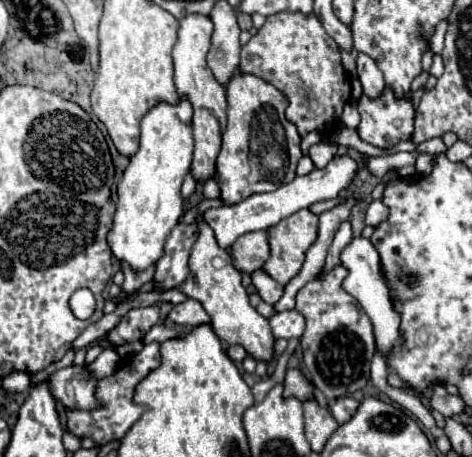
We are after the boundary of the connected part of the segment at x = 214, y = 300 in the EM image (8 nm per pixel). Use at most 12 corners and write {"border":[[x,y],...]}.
{"border":[[198,216],[190,274],[222,342],[274,358],[268,318],[250,306],[240,272]]}

